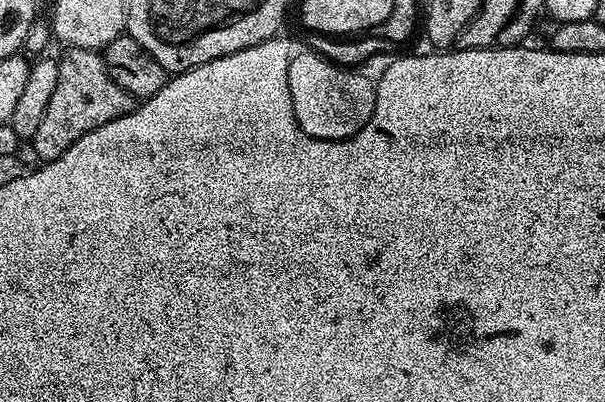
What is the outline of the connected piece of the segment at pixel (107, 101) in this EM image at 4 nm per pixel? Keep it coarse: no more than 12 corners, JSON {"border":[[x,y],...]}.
{"border":[[69,47],[31,140],[57,159],[135,106],[96,50]]}

